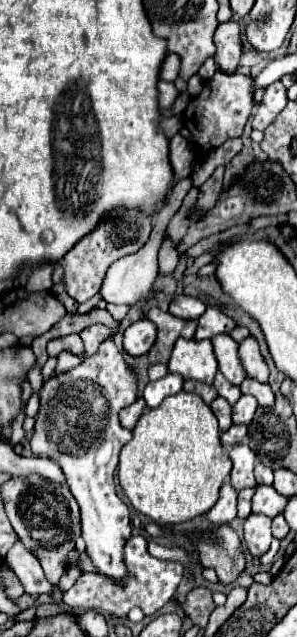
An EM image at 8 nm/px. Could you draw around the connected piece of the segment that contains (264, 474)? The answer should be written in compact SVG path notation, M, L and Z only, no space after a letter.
M261 462L255 466L255 480L257 484L273 484L273 470L269 470L267 466L261 466Z

